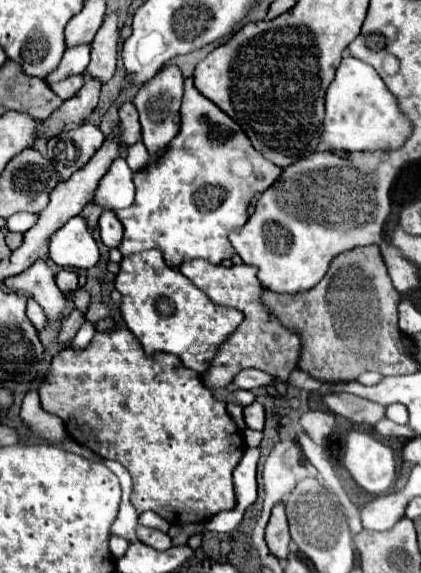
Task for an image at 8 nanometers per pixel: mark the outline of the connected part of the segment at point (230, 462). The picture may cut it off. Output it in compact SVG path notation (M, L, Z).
M120 324L118 328L114 328L110 334L96 334L96 342L92 342L92 346L88 346L88 350L80 350L80 354L72 354L72 350L62 350L50 366L50 372L46 376L46 380L40 384L38 388L40 392L40 402L42 408L50 414L56 414L64 420L66 424L66 432L80 444L86 444L88 448L92 448L96 454L100 454L102 458L108 460L116 460L120 462L130 474L132 474L132 482L134 482L134 492L132 492L132 506L138 510L138 514L152 510L156 514L160 514L162 518L166 518L172 526L184 526L190 522L208 522L214 514L222 512L222 510L232 510L234 508L234 484L232 484L232 470L236 468L236 464L240 462L240 454L244 454L244 440L240 430L236 428L236 424L232 422L232 418L226 412L226 404L218 402L212 398L212 392L202 384L200 376L192 370L188 370L180 358L170 356L170 354L154 354L154 356L146 356L142 350L142 344L138 342L138 338L124 326Z

